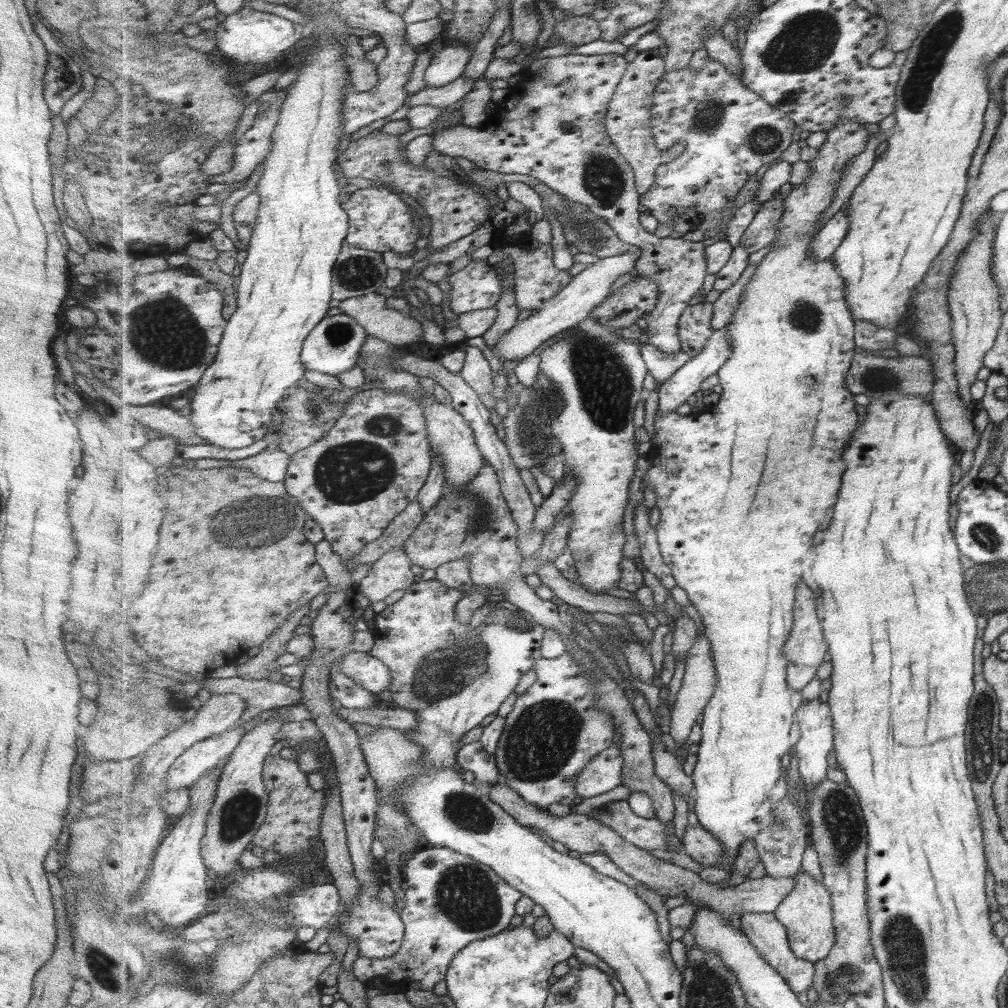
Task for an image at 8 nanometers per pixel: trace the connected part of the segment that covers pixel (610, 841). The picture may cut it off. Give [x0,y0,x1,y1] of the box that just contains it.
[485,781,797,918]

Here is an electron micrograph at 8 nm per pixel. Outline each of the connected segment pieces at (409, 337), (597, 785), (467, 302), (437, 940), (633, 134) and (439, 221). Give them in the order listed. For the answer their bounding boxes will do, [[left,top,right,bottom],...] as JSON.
[[338,294,423,346],[576,746,624,798],[448,260,502,316],[352,845,524,992],[605,50,685,194],[339,130,501,253]]

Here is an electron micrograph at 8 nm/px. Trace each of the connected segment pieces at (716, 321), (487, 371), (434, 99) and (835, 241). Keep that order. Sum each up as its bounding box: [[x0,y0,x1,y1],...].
[[712,263,759,328],[461,346,497,409],[406,75,475,108],[808,208,849,259]]

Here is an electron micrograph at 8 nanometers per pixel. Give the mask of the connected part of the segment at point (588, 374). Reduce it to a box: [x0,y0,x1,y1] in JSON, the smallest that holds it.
[539,316,649,594]

